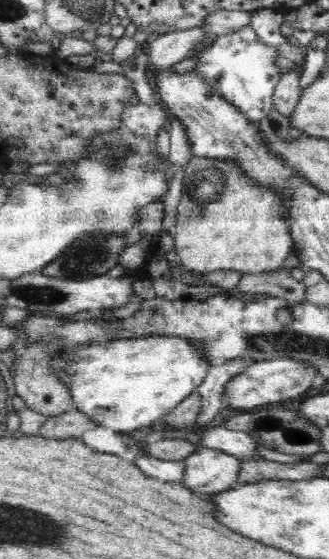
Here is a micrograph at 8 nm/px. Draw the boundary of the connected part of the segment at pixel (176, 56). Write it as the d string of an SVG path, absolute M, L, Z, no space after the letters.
M191 28L161 35L145 45L148 67L168 66L189 59L210 41L209 32L203 28Z

